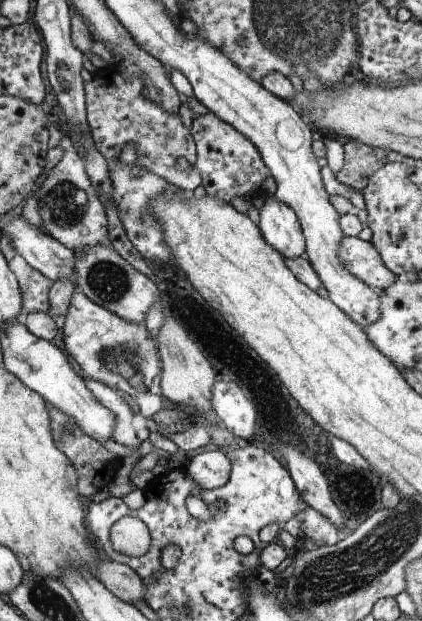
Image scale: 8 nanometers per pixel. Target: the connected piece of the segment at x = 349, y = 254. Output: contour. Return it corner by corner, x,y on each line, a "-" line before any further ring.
346,236
339,253
345,267
368,286
382,291
397,281
398,276
387,267
373,241

